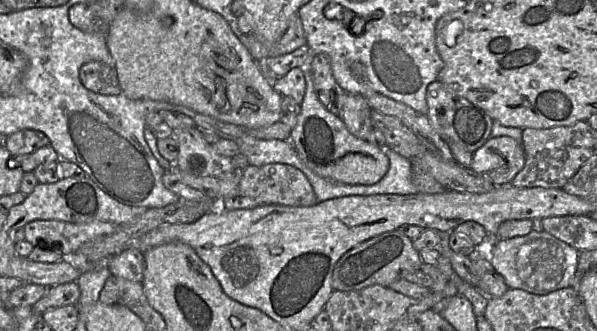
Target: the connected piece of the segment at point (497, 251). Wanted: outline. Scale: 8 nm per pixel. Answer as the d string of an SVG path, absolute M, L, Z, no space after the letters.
M542 230L531 231L525 236L497 239L488 247L487 255L509 288L544 295L570 286L577 271L579 251Z

